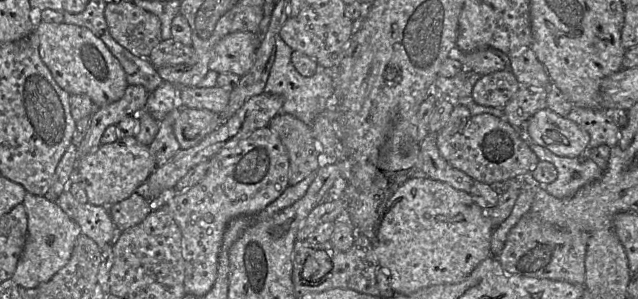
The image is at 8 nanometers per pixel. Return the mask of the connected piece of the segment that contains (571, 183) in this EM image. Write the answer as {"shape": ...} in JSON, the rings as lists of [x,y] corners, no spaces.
{"shape":[[[533,142],[529,146],[540,161],[550,162],[557,169],[556,179],[552,183],[541,185],[555,198],[572,196],[583,186],[599,179],[603,173],[587,151],[580,157],[570,158],[557,156]]]}

